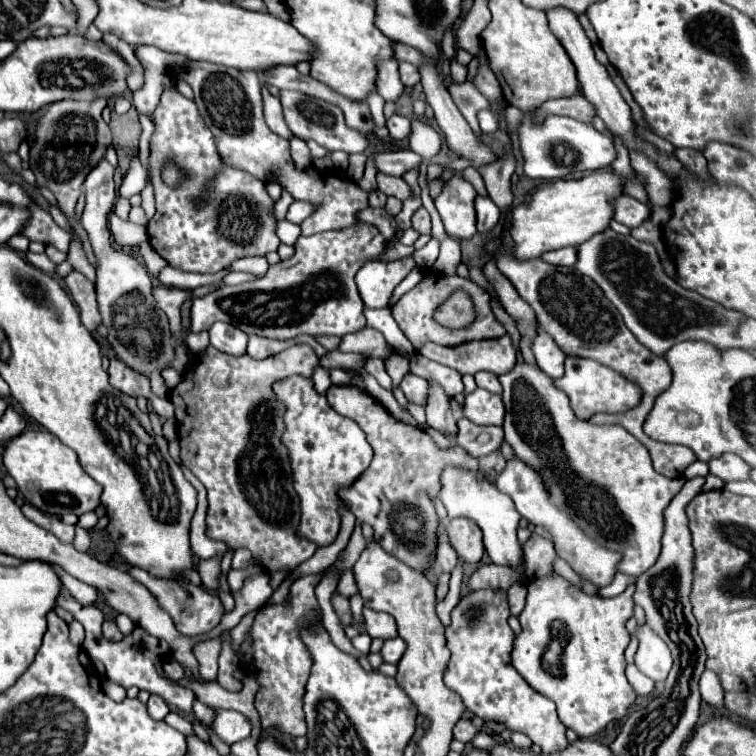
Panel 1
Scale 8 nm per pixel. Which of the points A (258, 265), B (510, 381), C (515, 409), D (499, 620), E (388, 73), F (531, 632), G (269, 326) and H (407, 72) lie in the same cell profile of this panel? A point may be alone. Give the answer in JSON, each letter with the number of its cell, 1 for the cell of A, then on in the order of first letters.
{"A":1,"B":2,"C":2,"D":3,"E":4,"F":5,"G":6,"H":7}

